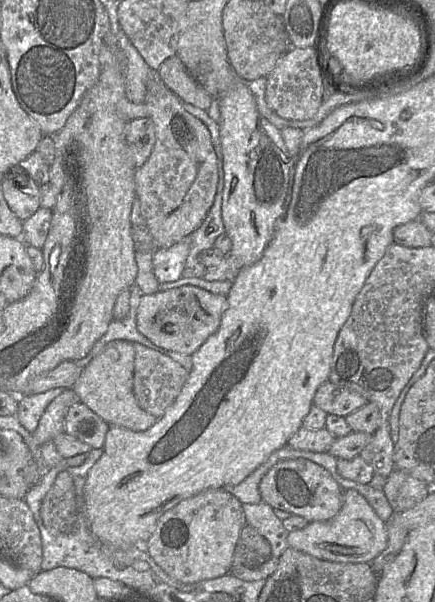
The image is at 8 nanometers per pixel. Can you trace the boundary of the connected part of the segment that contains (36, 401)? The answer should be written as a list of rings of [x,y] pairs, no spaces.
[[[55,388],[44,393],[19,397],[16,418],[22,427],[32,434],[47,406],[64,390],[66,389]]]

